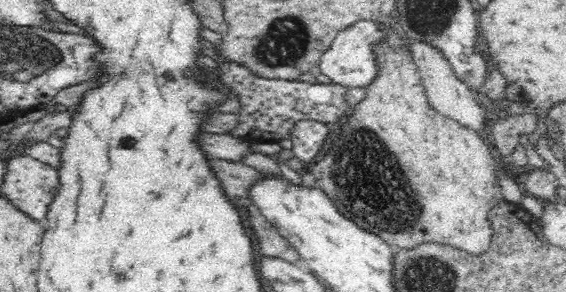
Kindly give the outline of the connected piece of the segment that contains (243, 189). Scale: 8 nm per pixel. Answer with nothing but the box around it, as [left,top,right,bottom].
[210,159,266,199]

